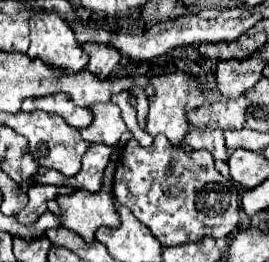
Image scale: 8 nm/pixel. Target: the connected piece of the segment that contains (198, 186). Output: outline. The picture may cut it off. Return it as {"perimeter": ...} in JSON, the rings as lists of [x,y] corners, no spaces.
{"perimeter":[[[155,136],[155,142],[149,148],[139,146],[135,138],[131,138],[121,152],[121,158],[115,168],[113,190],[117,200],[127,206],[137,220],[141,220],[151,234],[163,246],[175,246],[185,242],[195,242],[203,236],[225,238],[231,234],[239,222],[239,192],[237,188],[221,176],[221,172],[213,164],[213,156],[207,150],[191,150],[191,154],[183,146],[173,146],[167,136]]]}

